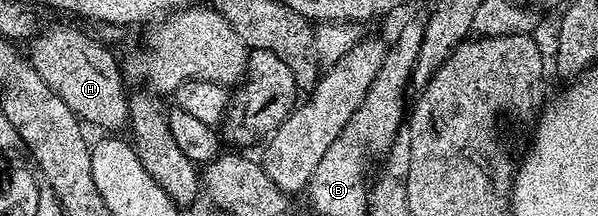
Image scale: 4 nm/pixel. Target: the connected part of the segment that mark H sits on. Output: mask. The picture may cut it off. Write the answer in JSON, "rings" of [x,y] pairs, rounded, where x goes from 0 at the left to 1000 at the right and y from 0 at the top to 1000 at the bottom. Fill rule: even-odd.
{"rings":[[[120,111],[75,125],[52,190],[54,227],[45,227],[43,255],[57,324],[64,324],[64,361],[70,361],[70,380],[77,380],[77,398],[84,398],[84,417],[117,491],[132,556],[142,579],[176,593],[181,620],[194,620],[199,593],[216,588],[216,431],[207,426],[207,352],[201,338],[201,296],[187,245],[189,227],[154,167],[132,148]]]}

